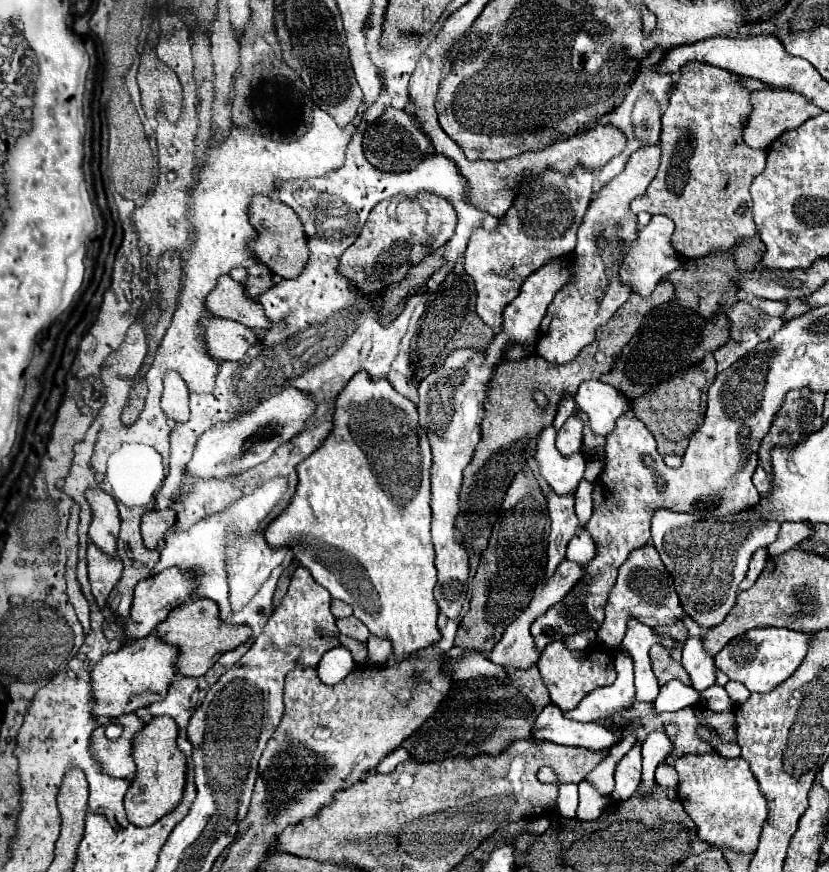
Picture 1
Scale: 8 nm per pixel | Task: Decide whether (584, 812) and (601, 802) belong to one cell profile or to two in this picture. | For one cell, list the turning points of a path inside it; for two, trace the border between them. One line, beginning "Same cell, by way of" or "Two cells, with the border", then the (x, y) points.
Same cell, by way of (592, 805)

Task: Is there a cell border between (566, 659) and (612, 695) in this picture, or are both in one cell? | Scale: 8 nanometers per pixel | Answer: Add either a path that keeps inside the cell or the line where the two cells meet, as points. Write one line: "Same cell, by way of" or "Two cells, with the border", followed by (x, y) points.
Two cells, with the border (570, 713), (571, 710), (577, 708), (587, 694), (590, 694), (593, 690), (610, 686), (615, 682), (617, 679), (615, 658), (620, 651)

